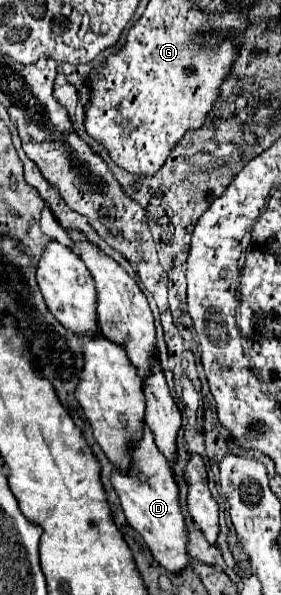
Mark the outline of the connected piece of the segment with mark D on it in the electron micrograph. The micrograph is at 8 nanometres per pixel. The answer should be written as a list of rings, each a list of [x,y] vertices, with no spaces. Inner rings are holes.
[[[149,427],[145,429],[143,439],[139,441],[139,445],[135,445],[135,451],[131,455],[133,455],[133,465],[129,475],[123,475],[121,471],[117,473],[117,469],[111,475],[127,523],[141,533],[145,545],[153,553],[153,559],[161,567],[165,567],[171,573],[181,573],[189,565],[189,553],[187,553],[185,517],[179,505],[179,487],[173,479],[171,469],[167,467],[165,457],[153,443],[153,433],[149,431]]]

